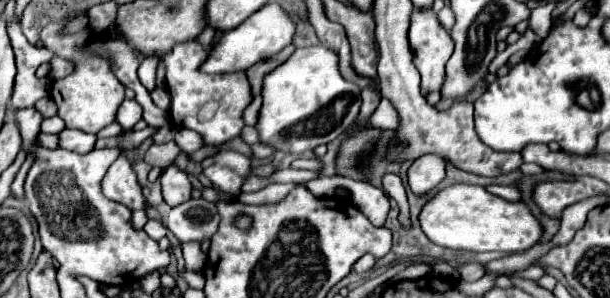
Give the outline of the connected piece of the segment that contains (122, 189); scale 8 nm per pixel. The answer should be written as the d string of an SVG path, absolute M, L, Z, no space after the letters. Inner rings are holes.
M119 154L119 158L109 166L101 186L103 186L103 194L107 198L125 204L131 210L145 208L145 198L141 194L141 186L137 182L131 162L125 154Z

